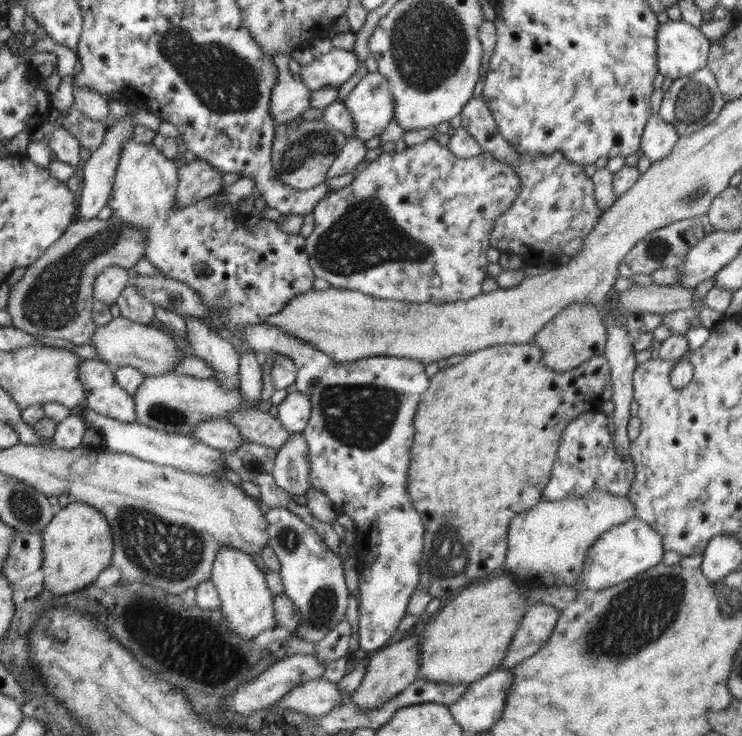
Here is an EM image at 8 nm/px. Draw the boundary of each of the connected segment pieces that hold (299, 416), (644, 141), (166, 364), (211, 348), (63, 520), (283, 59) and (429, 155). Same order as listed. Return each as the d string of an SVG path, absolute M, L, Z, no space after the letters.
M301 392L287 394L277 406L277 419L290 433L302 432L311 415L311 404L307 396Z
M652 113L641 136L640 154L651 162L661 161L670 154L679 137L672 124Z
M123 316L114 317L106 325L98 325L91 345L96 348L96 358L104 361L113 370L120 366L135 366L145 377L173 372L184 358L182 348L179 348L173 337L164 330L134 322Z
M195 316L184 319L188 342L194 348L196 357L200 357L211 366L212 379L218 381L227 391L238 389L239 354L234 346L220 337L205 320Z
M72 501L55 513L51 522L40 532L43 546L41 577L44 586L54 596L78 592L94 583L98 574L111 565L112 532L100 511L88 504Z
M286 53L274 55L272 60L278 68L279 81L273 86L270 95L270 115L274 125L294 123L310 108L312 91L301 80L295 80L289 70L292 57Z
M433 137L403 151L385 150L380 152L378 158L362 168L360 173L355 174L354 181L341 189L331 190L326 196L320 198L315 204L312 214L314 215L315 227L313 232L306 237L305 247L308 253L309 264L313 273L318 278L323 278L332 287L346 288L349 291L362 291L364 294L375 296L379 299L392 299L410 303L444 304L456 301L465 301L482 293L482 282L488 276L489 264L486 251L490 248L490 233L497 216L503 215L506 209L511 207L514 199L520 192L521 180L513 167L494 158L489 152L482 151L472 158L458 158L454 156L447 146L440 145Z

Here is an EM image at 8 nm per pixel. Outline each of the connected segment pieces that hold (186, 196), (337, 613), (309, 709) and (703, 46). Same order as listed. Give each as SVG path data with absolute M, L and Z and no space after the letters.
M195 159L178 169L179 183L175 192L175 204L179 208L194 205L199 200L219 193L224 173L205 160Z
M284 507L264 508L268 542L281 564L285 594L298 608L301 621L294 634L303 641L321 641L338 623L346 621L349 590L344 580L343 562L332 552L314 528Z
M319 677L295 686L283 696L280 706L316 717L332 712L343 699L343 692L336 683Z
M684 20L659 24L656 45L658 70L664 77L676 80L707 67L711 42Z

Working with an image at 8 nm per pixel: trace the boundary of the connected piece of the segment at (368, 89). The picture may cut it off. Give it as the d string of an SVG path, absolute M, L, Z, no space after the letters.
M378 71L367 73L346 96L344 104L350 111L352 120L354 120L355 136L364 142L374 138L374 136L380 136L388 124L390 124L393 118L393 108L395 107L389 82Z

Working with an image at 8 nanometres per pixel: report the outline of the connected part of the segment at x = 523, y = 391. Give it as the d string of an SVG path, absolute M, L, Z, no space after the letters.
M534 342L526 344L494 345L483 348L478 352L468 353L464 360L456 365L440 369L430 379L429 387L423 392L417 411L414 415L414 440L410 451L410 465L406 476L406 492L410 496L410 504L421 516L424 532L423 555L418 560L420 576L418 576L417 588L422 588L432 598L438 598L442 602L452 601L462 589L477 585L504 569L507 551L507 535L510 521L514 516L532 508L543 501L542 492L548 485L552 464L556 459L559 447L559 438L563 428L577 416L590 411L601 411L602 404L612 398L611 372L608 361L602 354L585 360L575 369L567 371L555 371L548 368L542 362L543 350Z

